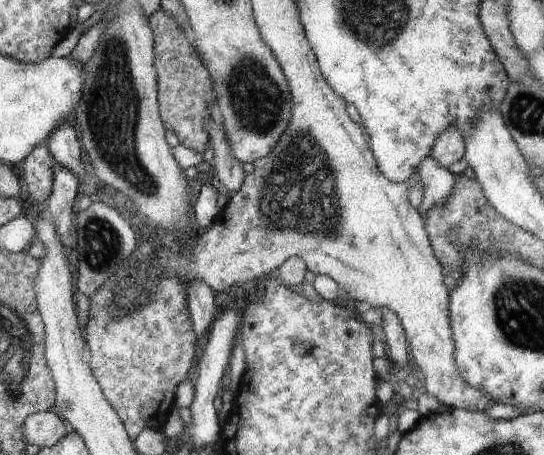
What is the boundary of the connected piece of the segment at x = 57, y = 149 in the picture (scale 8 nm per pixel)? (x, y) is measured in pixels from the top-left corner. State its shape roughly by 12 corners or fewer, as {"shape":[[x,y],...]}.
{"shape":[[61,122],[49,134],[54,161],[79,180],[85,153],[74,123]]}

